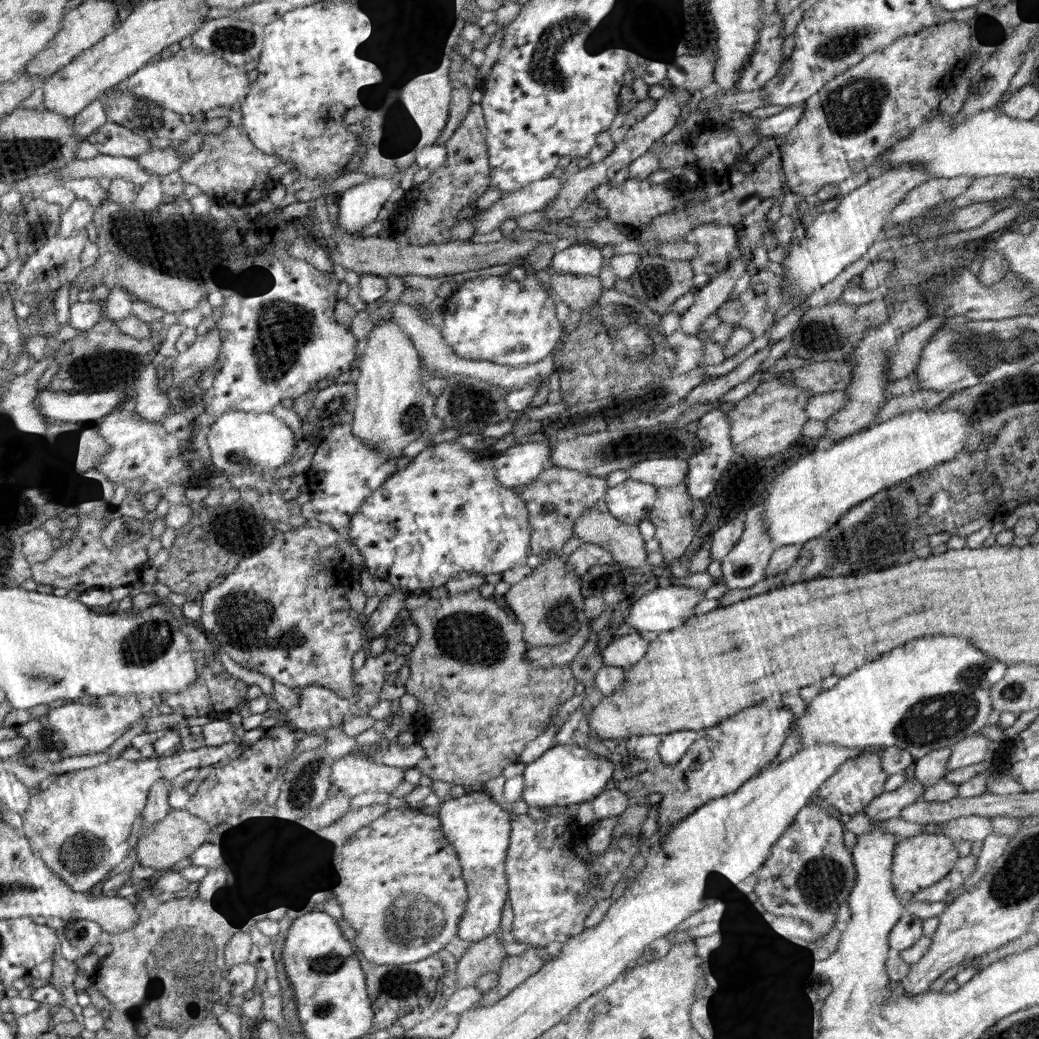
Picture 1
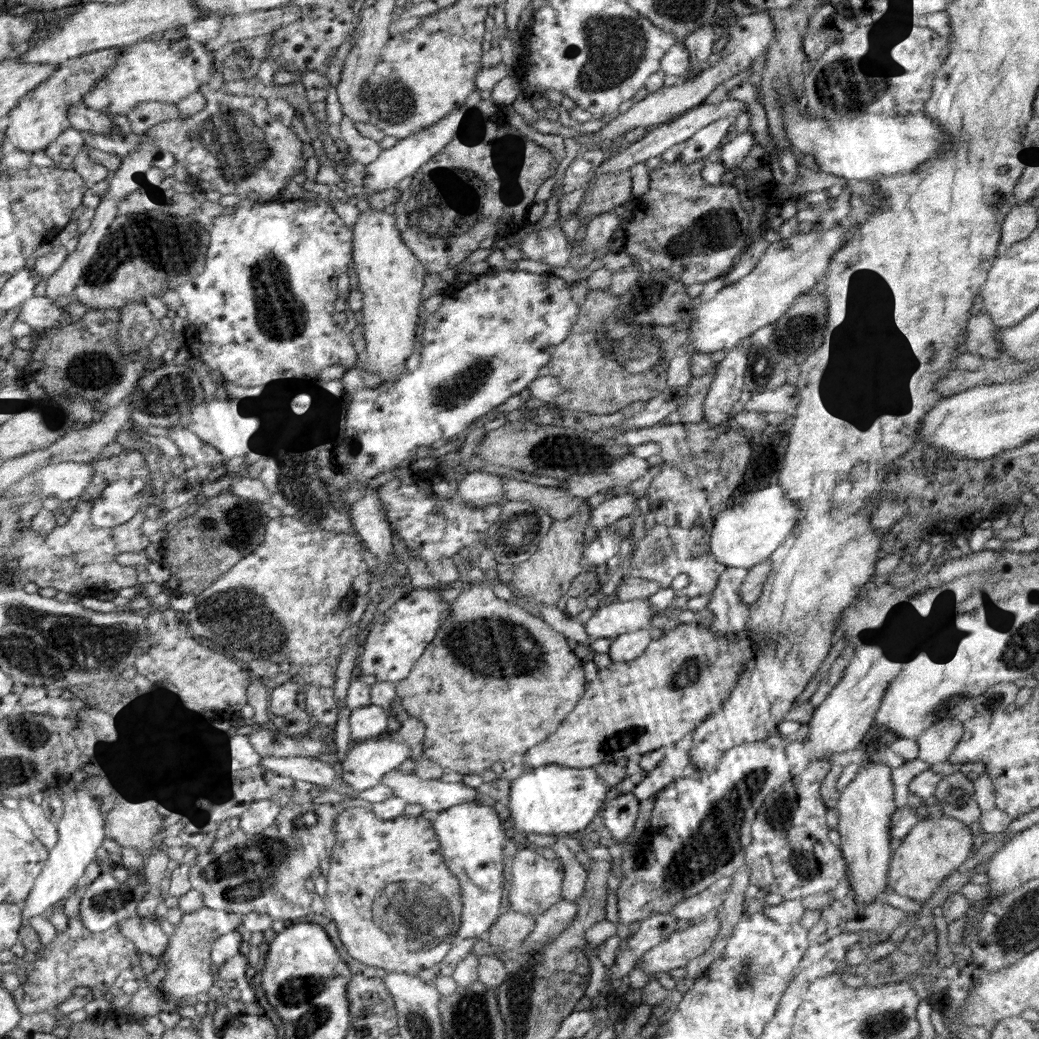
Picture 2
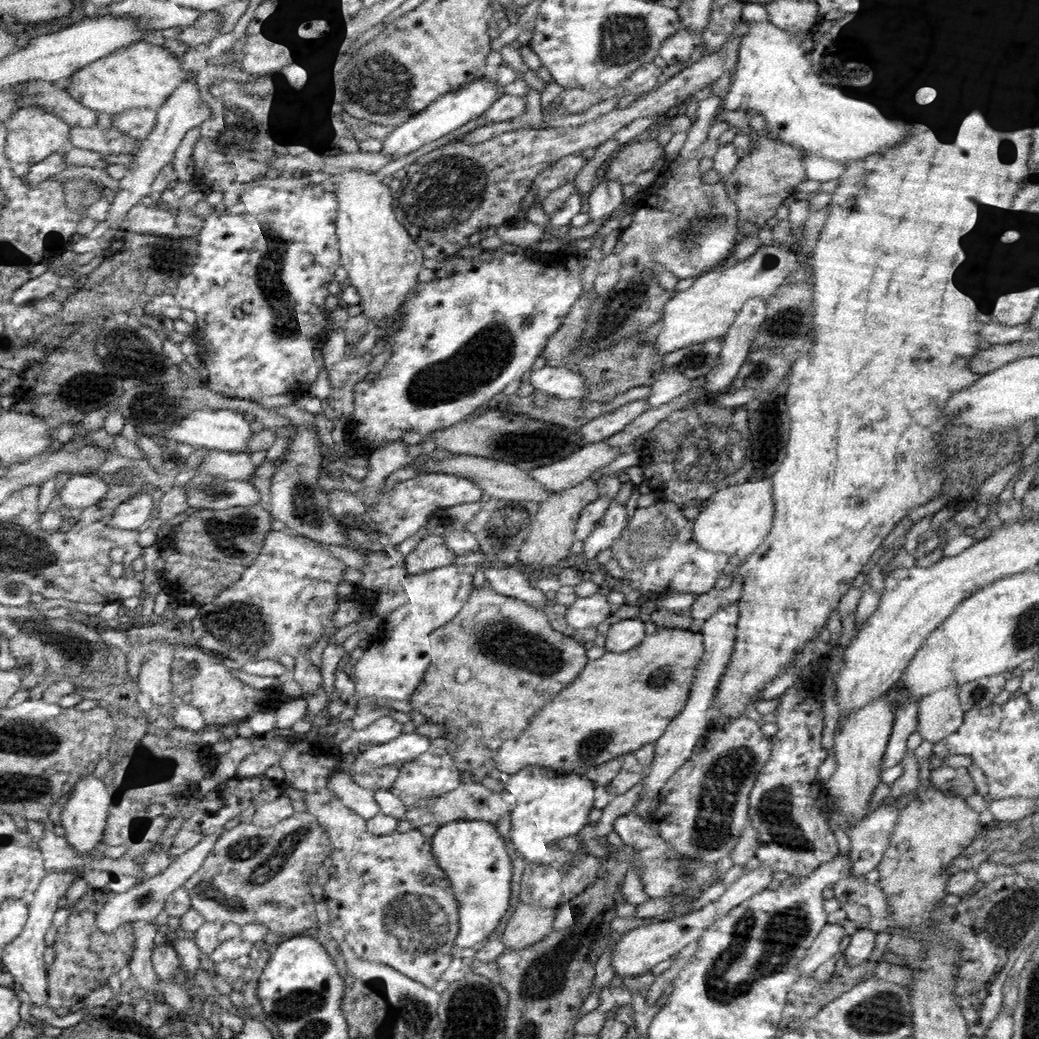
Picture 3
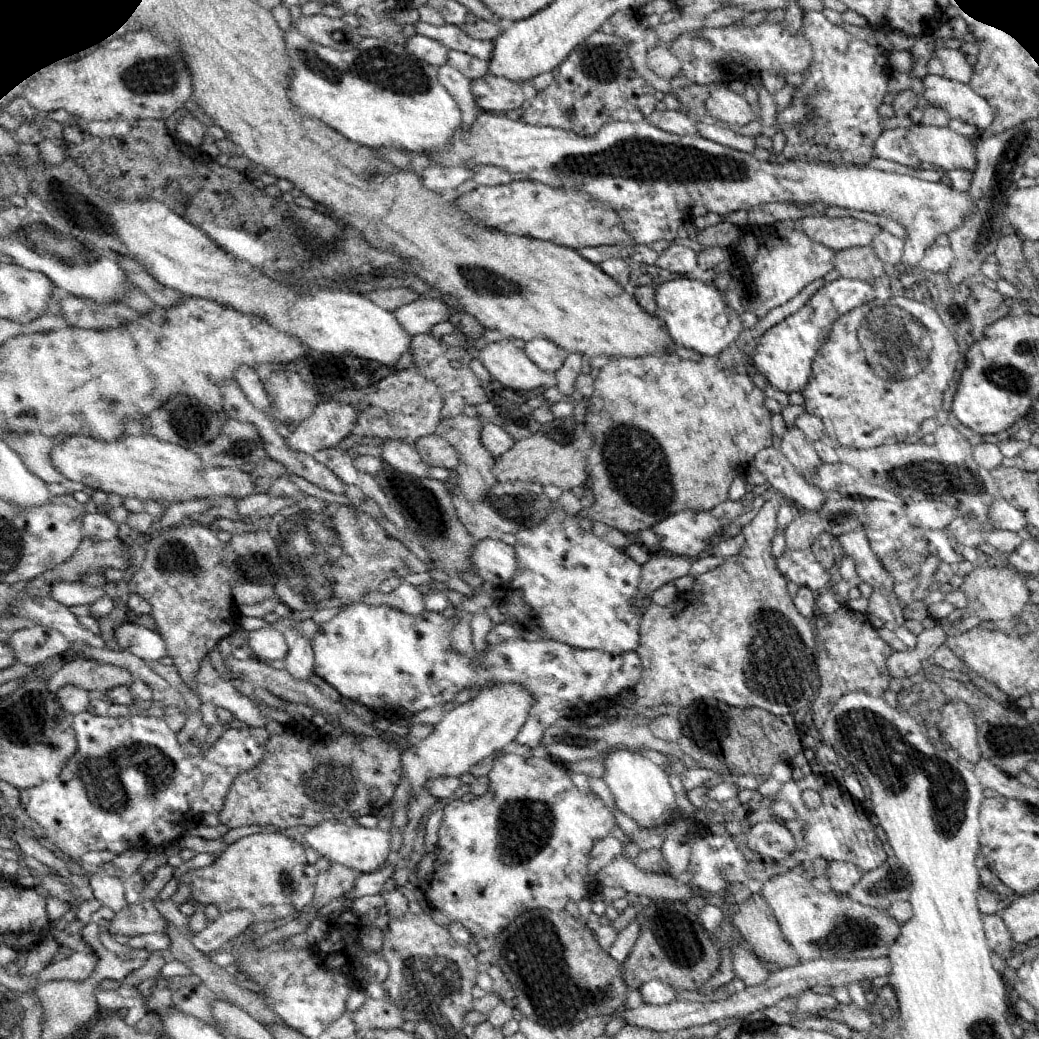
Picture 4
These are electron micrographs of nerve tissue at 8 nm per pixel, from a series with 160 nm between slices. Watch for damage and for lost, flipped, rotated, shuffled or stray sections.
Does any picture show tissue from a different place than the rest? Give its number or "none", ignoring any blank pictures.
none

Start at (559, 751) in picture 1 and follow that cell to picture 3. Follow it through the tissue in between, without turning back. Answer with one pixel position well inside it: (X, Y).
(539, 806)

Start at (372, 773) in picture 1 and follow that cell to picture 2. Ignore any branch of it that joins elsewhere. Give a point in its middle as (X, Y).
(433, 795)

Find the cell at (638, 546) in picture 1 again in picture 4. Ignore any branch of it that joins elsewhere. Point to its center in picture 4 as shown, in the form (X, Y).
(476, 477)

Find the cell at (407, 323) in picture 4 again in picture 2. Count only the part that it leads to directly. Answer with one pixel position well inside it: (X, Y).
(732, 617)

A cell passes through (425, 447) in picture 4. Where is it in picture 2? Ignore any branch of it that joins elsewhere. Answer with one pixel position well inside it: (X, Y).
(611, 510)

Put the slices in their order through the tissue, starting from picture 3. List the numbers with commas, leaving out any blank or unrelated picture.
3, 2, 4, 1

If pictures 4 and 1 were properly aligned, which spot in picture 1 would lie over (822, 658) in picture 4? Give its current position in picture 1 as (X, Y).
(218, 660)

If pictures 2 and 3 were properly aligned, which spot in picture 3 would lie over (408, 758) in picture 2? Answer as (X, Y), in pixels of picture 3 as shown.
(413, 768)

